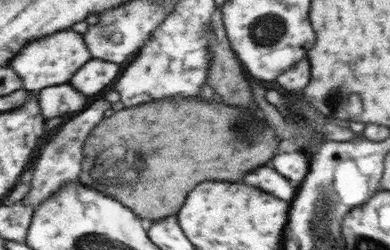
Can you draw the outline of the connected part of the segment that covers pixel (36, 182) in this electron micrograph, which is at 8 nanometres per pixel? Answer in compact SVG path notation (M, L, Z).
M98 100L94 102L90 108L88 106L80 111L80 113L71 118L62 128L45 144L40 150L37 158L33 177L31 179L31 188L28 196L24 198L28 206L38 208L48 197L62 190L64 186L72 183L78 183L80 174L82 174L84 162L84 144L88 141L88 136L93 134L94 128L104 120L106 110L110 110L112 104L106 100Z

